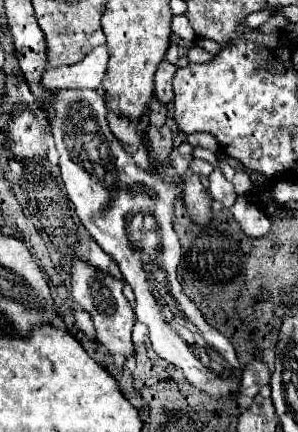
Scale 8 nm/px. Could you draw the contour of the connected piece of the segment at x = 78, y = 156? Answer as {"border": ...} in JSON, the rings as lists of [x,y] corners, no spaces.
{"border":[[[62,89],[56,93],[56,97],[58,99],[54,103],[56,117],[52,119],[52,135],[60,155],[60,171],[66,185],[66,193],[74,203],[82,225],[96,239],[102,251],[116,261],[124,275],[124,281],[132,285],[136,295],[136,319],[150,329],[152,349],[160,359],[178,365],[188,383],[198,391],[216,399],[236,395],[240,389],[242,367],[238,363],[232,343],[218,329],[214,329],[206,321],[202,311],[182,293],[182,287],[176,277],[176,267],[180,263],[180,241],[172,229],[172,217],[178,191],[170,189],[156,173],[148,173],[134,163],[132,155],[126,153],[126,149],[108,129],[104,99],[96,91]]]}

